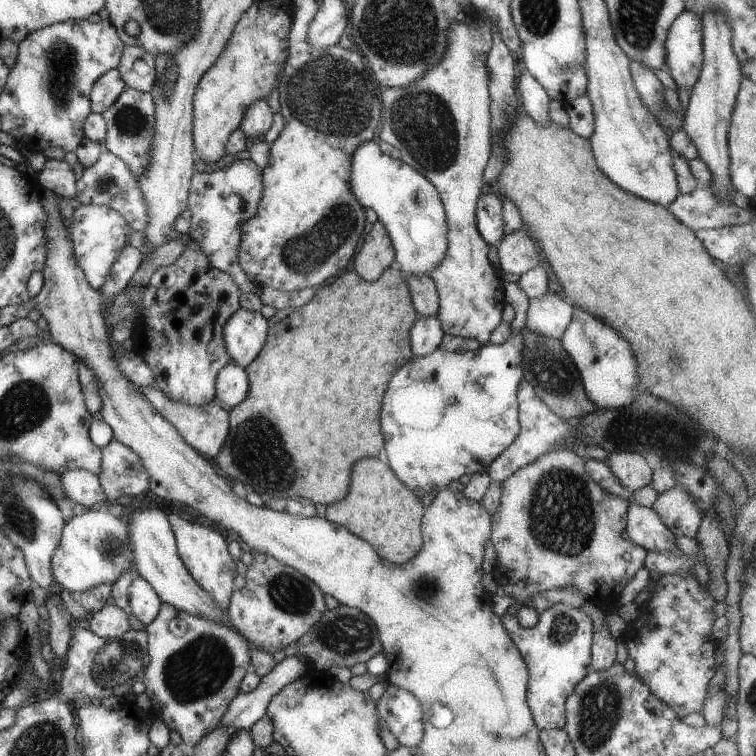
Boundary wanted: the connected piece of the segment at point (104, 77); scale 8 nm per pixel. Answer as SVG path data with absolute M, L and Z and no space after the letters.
M117 69L108 70L102 74L95 80L89 93L91 113L100 113L109 108L125 87Z

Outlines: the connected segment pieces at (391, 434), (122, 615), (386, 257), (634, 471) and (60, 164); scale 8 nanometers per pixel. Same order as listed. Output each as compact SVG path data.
M503 282L504 288L504 302L509 303L513 308L514 317L510 322L512 328L508 337L502 344L489 344L481 345L477 350L465 351L465 352L447 352L439 350L437 347L433 352L426 354L425 356L412 356L399 370L397 374L389 380L387 384L387 390L383 394L383 402L381 402L381 434L383 434L383 440L385 440L385 456L389 468L393 471L393 474L397 476L399 482L405 485L414 495L422 498L425 494L439 492L441 488L447 487L452 480L459 480L463 474L472 475L474 472L486 472L486 465L493 462L513 440L518 433L518 410L517 410L517 384L521 382L522 370L521 370L521 350L523 350L523 338L521 338L521 330L523 330L524 322L526 320L526 310L528 307L528 298L519 290L519 286L516 283Z
M105 605L99 612L88 613L85 619L93 634L106 639L117 638L130 629L127 612L117 605Z
M376 221L364 234L361 249L352 258L352 270L367 282L377 280L394 262L394 250L385 228Z
M611 452L603 462L629 492L649 484L652 470L644 456L633 452Z
M46 159L43 168L37 173L38 183L44 190L65 200L75 198L75 176L67 162Z

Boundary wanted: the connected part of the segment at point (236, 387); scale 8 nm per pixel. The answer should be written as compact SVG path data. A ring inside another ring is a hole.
M233 362L226 365L217 372L215 377L215 398L229 406L234 407L239 404L248 392L248 376L244 368Z

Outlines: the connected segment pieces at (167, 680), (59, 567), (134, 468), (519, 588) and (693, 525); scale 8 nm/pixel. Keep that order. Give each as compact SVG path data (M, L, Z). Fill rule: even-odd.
M161 603L157 616L145 627L149 664L141 677L144 693L151 702L153 716L161 719L179 734L187 746L195 746L208 732L217 728L217 722L225 714L231 699L240 691L240 682L250 670L249 648L240 632L221 622L191 616L177 608Z
M106 510L85 511L71 516L64 522L57 548L51 554L51 578L74 596L83 590L95 588L100 584L111 586L121 572L135 572L133 568L133 552L128 550L128 524L124 518L115 517Z
M113 438L100 450L98 478L105 493L105 506L149 491L149 474L136 452Z
M568 449L539 455L500 482L497 510L490 515L490 544L496 552L493 578L499 581L505 595L519 604L530 604L531 598L547 590L577 588L584 601L590 601L604 615L621 607L619 594L627 580L643 567L645 549L626 538L626 512L629 503L621 496L601 490L584 469L585 459Z
M673 485L661 492L651 507L673 536L695 539L702 512L683 488Z

